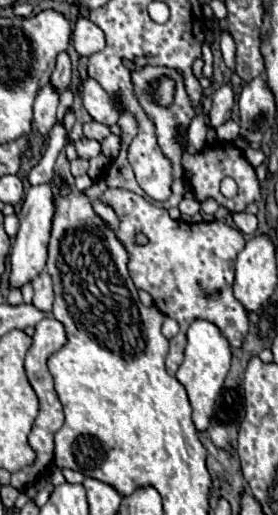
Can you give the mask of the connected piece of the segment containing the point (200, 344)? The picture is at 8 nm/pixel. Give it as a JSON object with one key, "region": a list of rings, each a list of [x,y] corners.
{"region":[[[194,321],[188,329],[188,345],[184,351],[184,363],[180,365],[176,379],[186,387],[188,399],[192,405],[192,419],[198,431],[206,431],[210,425],[214,401],[224,385],[226,373],[230,369],[230,359],[232,359],[232,349],[230,343],[222,337],[218,327],[208,321]]]}

